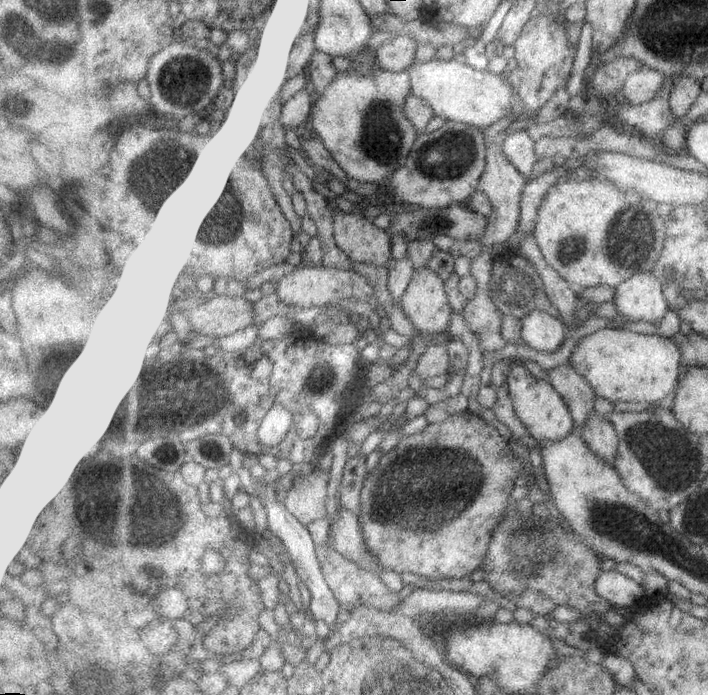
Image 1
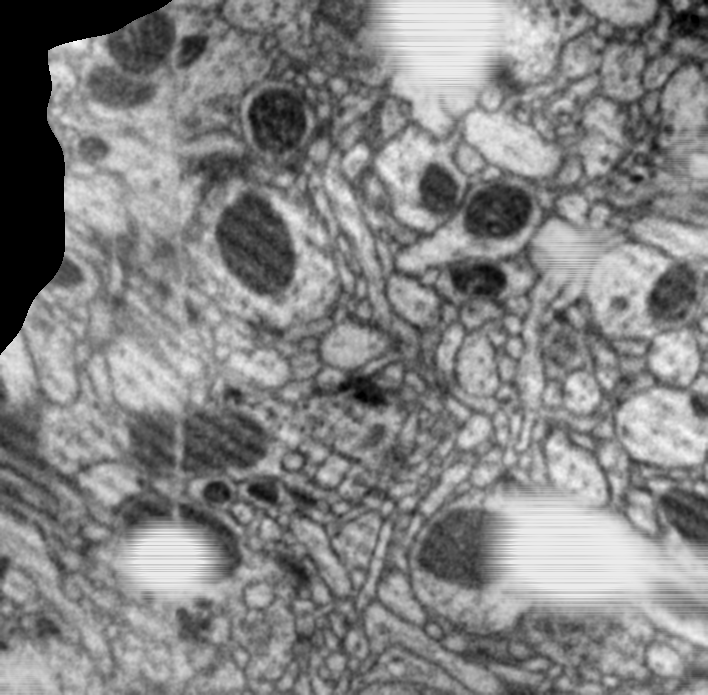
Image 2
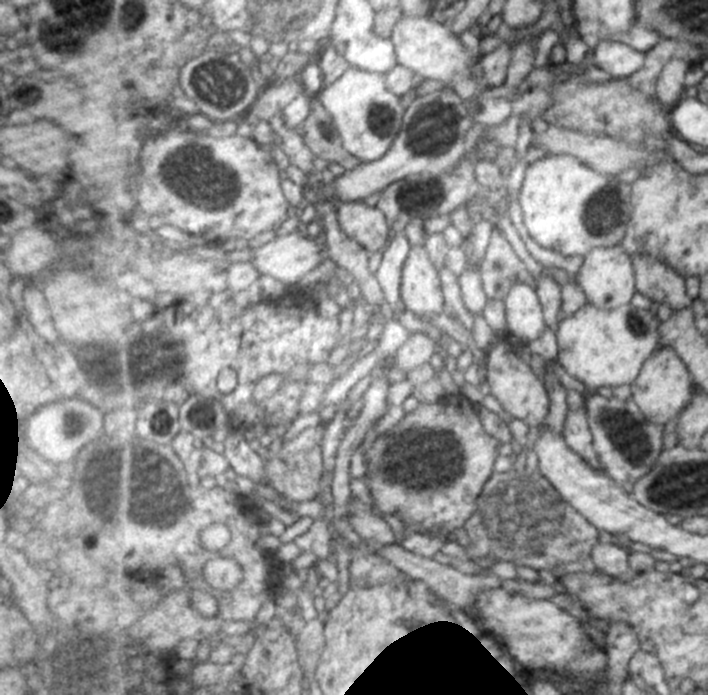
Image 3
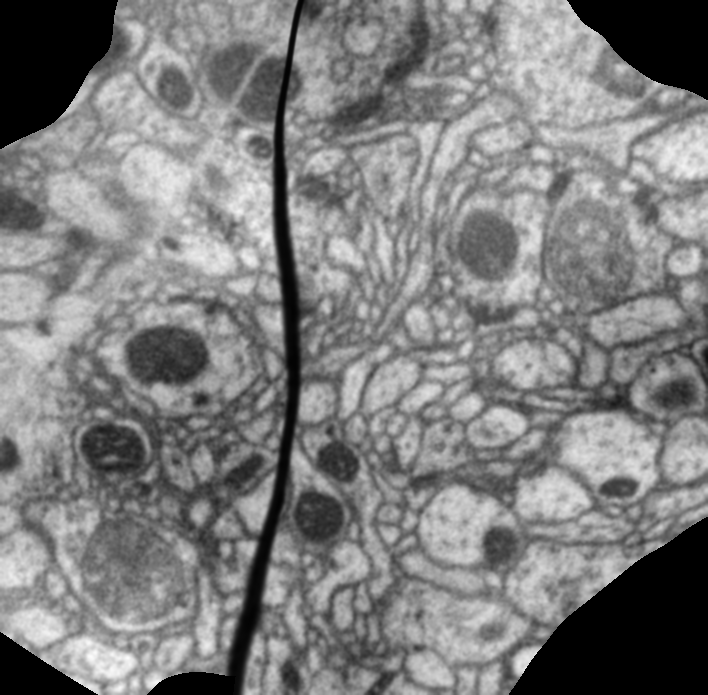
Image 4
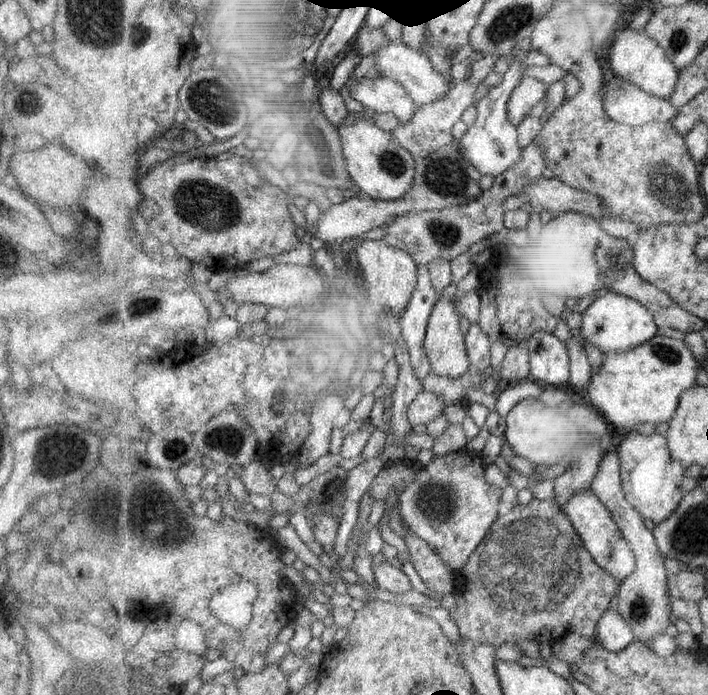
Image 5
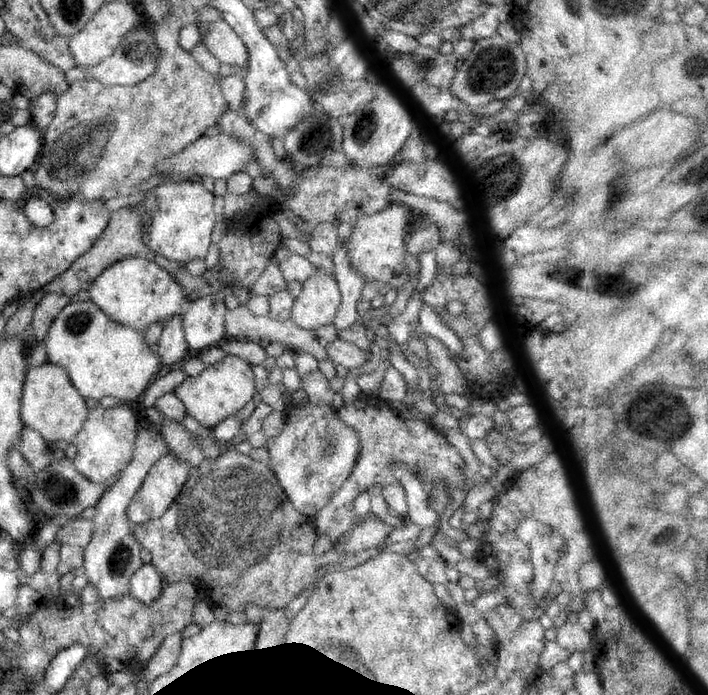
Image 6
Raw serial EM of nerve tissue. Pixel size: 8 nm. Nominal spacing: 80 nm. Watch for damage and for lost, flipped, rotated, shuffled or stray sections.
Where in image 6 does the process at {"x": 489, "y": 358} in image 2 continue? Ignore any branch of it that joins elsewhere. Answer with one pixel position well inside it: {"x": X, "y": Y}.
{"x": 312, "y": 309}

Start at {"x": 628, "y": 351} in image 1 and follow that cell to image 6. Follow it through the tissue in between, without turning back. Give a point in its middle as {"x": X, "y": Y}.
{"x": 104, "y": 359}

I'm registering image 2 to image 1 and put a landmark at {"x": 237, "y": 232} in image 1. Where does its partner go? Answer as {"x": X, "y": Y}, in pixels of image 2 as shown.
{"x": 283, "y": 284}

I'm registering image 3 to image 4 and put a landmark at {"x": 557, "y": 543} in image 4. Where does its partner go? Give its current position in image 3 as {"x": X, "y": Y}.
{"x": 642, "y": 246}

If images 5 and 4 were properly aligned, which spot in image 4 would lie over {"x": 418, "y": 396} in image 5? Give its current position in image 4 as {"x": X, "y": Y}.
{"x": 405, "y": 325}

